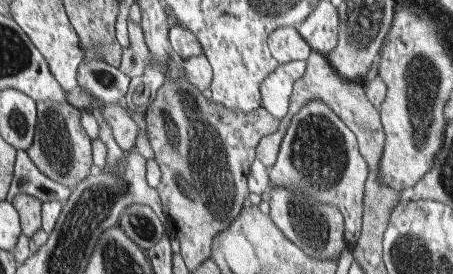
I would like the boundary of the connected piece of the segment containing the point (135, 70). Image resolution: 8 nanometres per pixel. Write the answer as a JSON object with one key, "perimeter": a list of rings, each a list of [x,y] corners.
{"perimeter":[[[128,19],[128,34],[130,45],[123,48],[121,62],[119,64],[120,72],[129,77],[142,76],[145,66],[151,62],[151,52],[149,51],[145,34],[142,32],[141,24],[136,24]]]}

